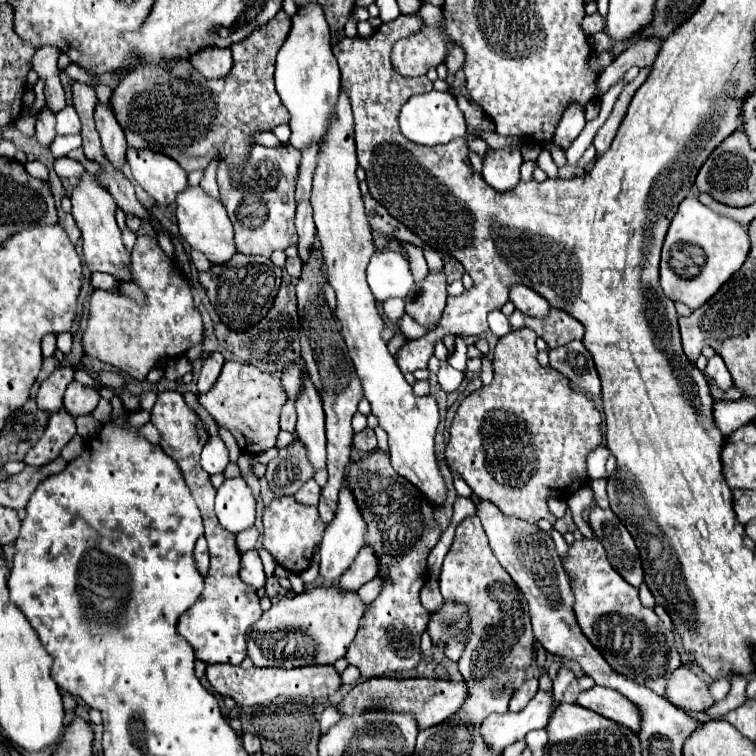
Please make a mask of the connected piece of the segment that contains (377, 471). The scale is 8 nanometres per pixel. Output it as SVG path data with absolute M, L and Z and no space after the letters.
M374 448L366 458L360 458L358 462L354 462L348 468L346 482L368 526L366 546L370 546L378 558L378 576L384 580L384 588L380 590L380 596L366 608L360 620L356 638L352 640L344 658L348 660L350 666L356 666L360 670L362 678L376 678L376 676L384 676L386 672L412 670L420 662L420 654L422 654L420 636L430 620L430 614L420 604L420 588L424 586L428 578L426 558L428 558L428 552L438 544L442 536L442 528L434 518L434 506L428 502L428 498L392 468L390 456L382 452L380 448Z

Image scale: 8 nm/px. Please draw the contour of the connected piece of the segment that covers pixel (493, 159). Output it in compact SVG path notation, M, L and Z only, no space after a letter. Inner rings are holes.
M504 148L492 150L484 156L484 170L482 178L490 188L504 194L518 186L520 182L520 166L522 166L520 148Z

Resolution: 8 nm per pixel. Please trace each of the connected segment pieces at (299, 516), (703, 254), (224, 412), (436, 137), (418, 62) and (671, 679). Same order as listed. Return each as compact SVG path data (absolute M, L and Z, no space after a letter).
M292 496L274 498L272 504L264 508L262 522L264 522L262 544L274 556L274 560L294 574L306 570L312 556L314 556L314 550L316 550L316 546L324 534L324 526L320 524L318 508L298 504Z
M686 198L664 240L660 264L662 290L670 300L684 302L694 310L718 292L718 288L744 264L748 252L750 238L740 222L712 212L708 206L700 204L698 198Z
M226 362L216 384L206 394L198 394L198 402L210 412L218 426L226 428L236 438L242 452L262 454L274 448L276 436L280 432L280 410L286 402L280 380L276 376L240 362Z
M430 90L424 94L412 96L402 106L400 116L398 116L398 124L400 124L400 132L410 142L424 144L424 146L446 144L452 138L466 134L466 120L464 120L464 114L460 112L458 104L456 104L456 96L452 96L450 92L438 92L438 90Z
M424 26L416 36L398 40L392 48L392 64L402 76L422 76L428 68L442 64L446 58L446 40L436 28Z
M688 666L670 672L666 684L666 696L676 708L692 712L702 712L714 704L708 686L694 672L690 672Z

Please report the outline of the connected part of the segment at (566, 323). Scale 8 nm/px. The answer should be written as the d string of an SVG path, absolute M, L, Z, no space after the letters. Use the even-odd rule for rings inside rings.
M550 308L548 316L544 320L536 320L534 316L524 316L520 310L514 310L510 316L510 326L512 330L520 330L524 326L532 328L540 338L546 340L548 348L564 346L570 340L582 340L584 336L584 326L574 318L568 316L568 312L560 308Z

